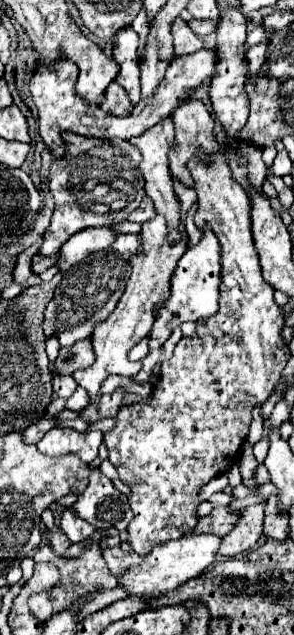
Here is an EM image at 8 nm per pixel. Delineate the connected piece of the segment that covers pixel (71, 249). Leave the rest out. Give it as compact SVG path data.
M92 227L88 231L72 235L72 239L68 239L68 243L64 243L64 247L60 249L60 259L56 263L60 267L60 273L68 271L88 255L106 249L114 241L114 237L116 233L112 227Z

